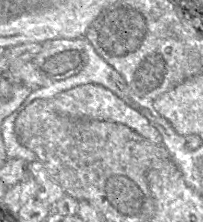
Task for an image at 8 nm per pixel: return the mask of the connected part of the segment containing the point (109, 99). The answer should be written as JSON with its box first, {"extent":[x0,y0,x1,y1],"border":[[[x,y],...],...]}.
{"extent":[49,84,162,145],"border":[[[84,84],[61,92],[49,100],[58,114],[74,119],[112,121],[129,127],[148,141],[162,145],[162,137],[149,120],[130,107],[112,91],[99,84]]]}

